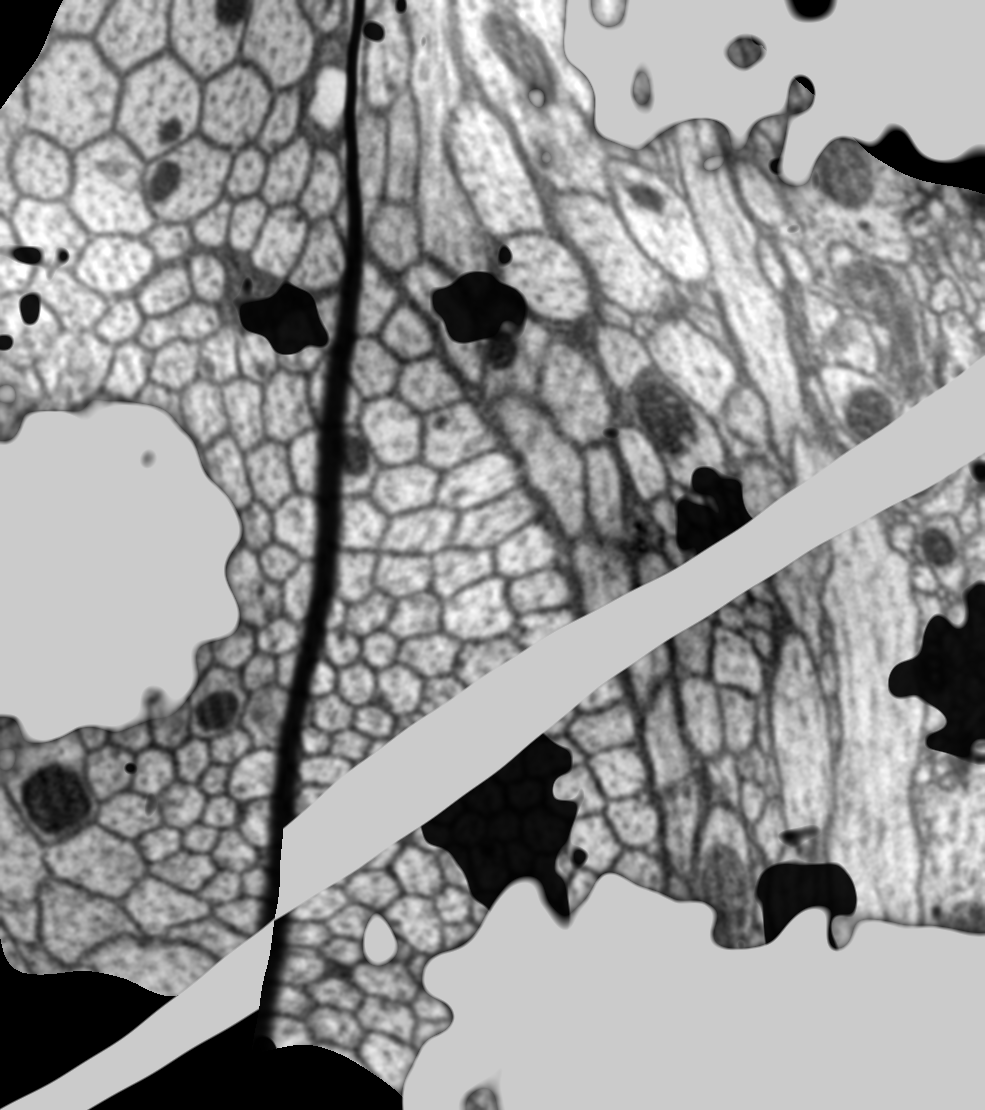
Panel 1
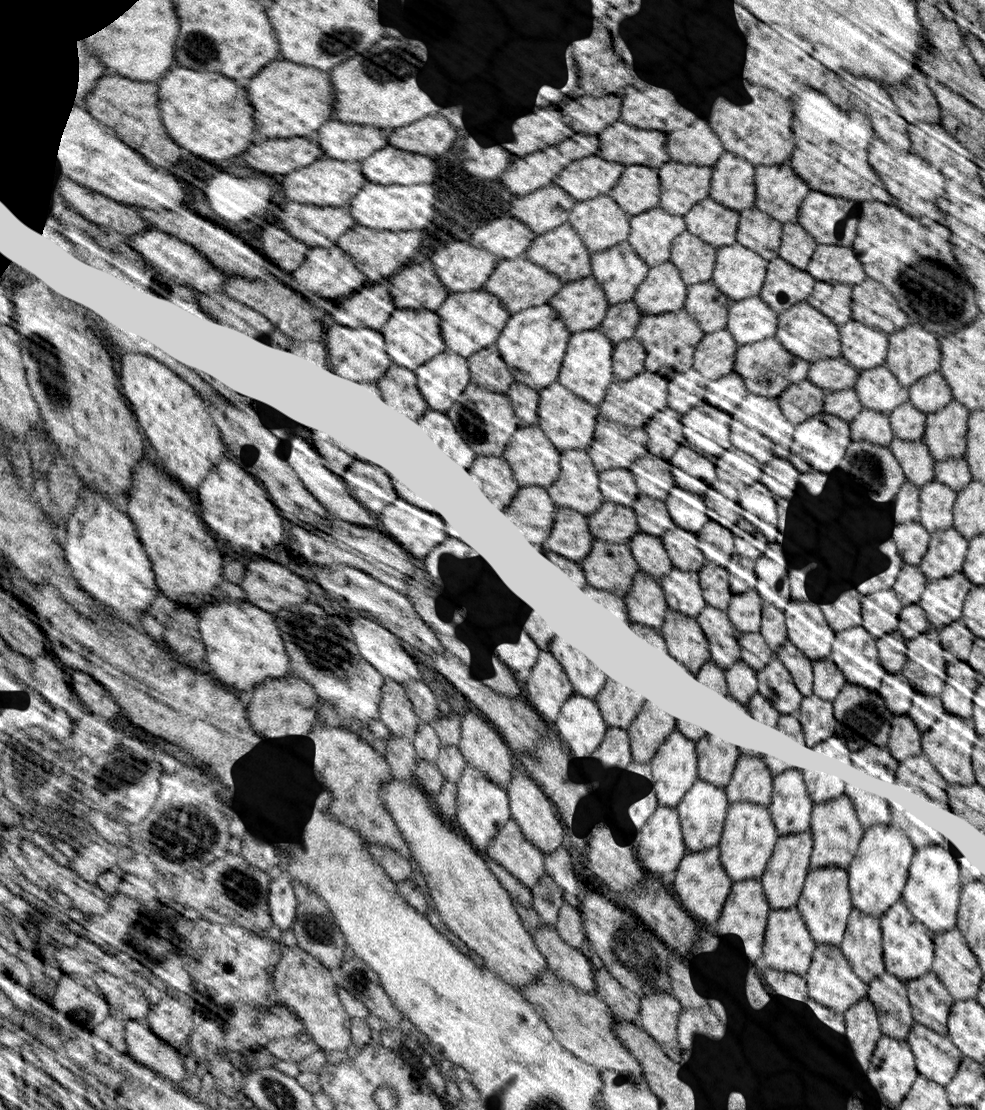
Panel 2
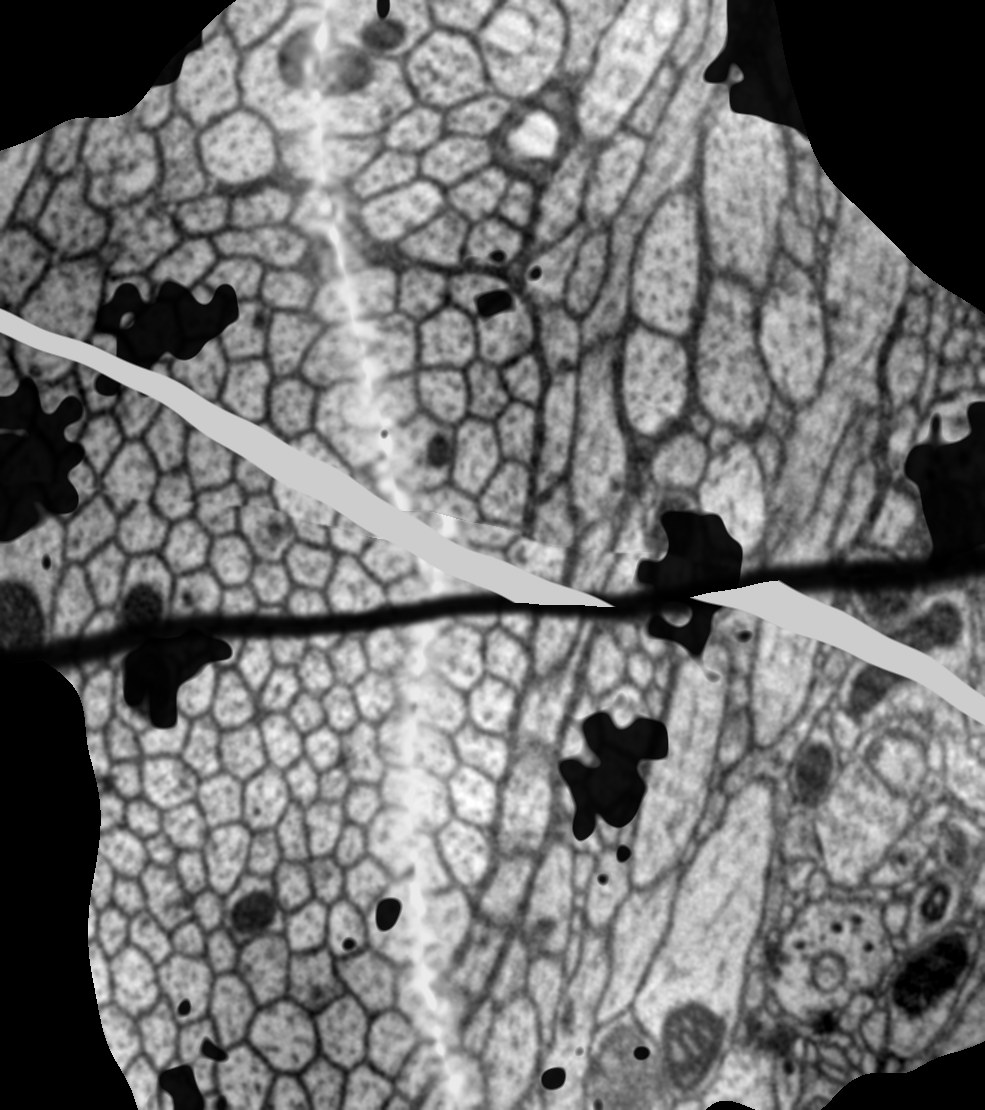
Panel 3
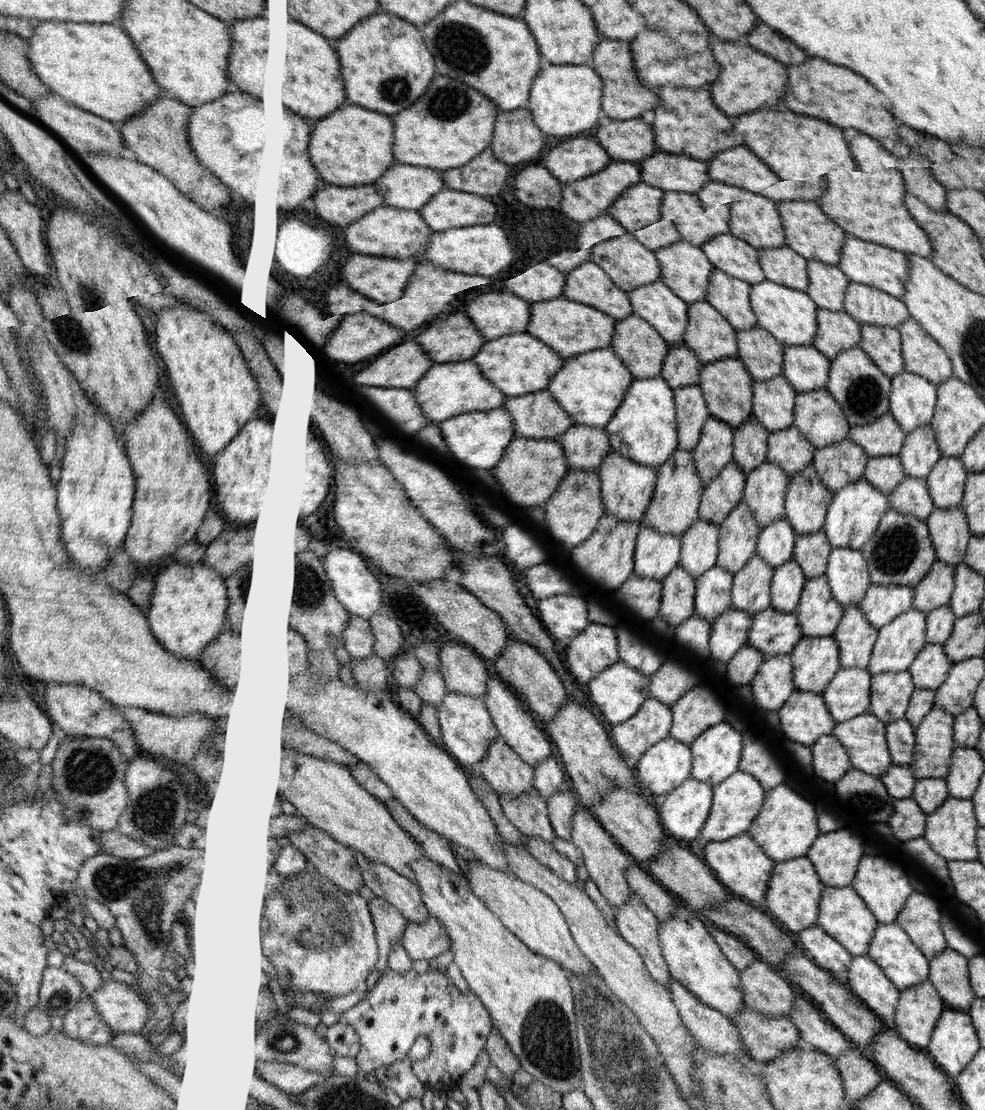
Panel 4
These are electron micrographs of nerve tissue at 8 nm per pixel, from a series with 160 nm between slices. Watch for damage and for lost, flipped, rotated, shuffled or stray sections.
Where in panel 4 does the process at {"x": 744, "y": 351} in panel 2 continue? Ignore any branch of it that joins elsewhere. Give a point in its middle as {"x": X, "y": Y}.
{"x": 817, "y": 415}

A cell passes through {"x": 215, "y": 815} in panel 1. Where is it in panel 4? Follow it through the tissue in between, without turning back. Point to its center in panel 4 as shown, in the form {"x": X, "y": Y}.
{"x": 911, "y": 497}

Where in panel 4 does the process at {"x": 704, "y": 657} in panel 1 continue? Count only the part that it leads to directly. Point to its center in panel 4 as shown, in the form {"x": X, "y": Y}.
{"x": 465, "y": 674}

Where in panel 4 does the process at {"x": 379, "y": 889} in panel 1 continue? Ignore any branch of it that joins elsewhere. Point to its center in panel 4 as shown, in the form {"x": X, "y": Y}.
{"x": 847, "y": 692}

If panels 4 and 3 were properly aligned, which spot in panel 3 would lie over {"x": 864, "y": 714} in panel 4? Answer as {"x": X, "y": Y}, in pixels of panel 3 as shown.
{"x": 204, "y": 836}

